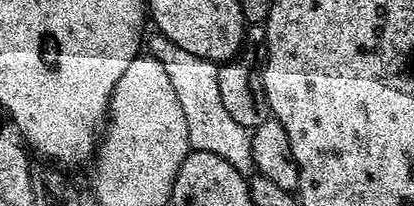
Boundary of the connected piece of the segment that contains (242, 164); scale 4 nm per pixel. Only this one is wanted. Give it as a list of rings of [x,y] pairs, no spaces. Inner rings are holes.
[[[154,32],[145,39],[145,49],[168,72],[172,79],[172,89],[180,100],[180,109],[184,112],[184,120],[188,123],[188,140],[191,150],[200,152],[213,152],[228,160],[232,168],[236,168],[241,174],[249,175],[254,170],[252,160],[252,148],[250,147],[251,131],[244,128],[244,124],[236,124],[224,108],[224,100],[220,100],[220,80],[218,79],[219,63],[212,60],[204,60],[200,56],[192,56],[185,48],[180,48],[168,40],[168,36]]]

